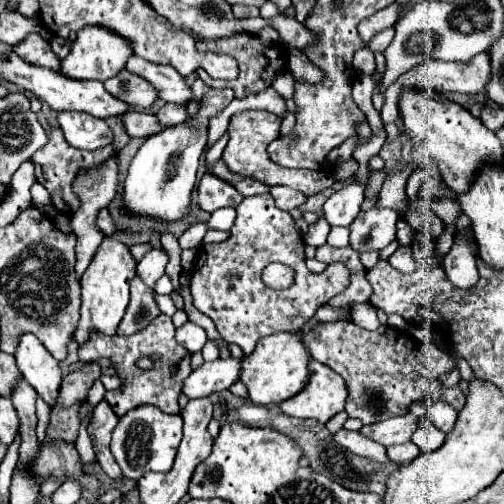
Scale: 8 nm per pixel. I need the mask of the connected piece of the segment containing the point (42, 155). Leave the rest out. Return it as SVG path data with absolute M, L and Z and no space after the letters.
M52 127L50 131L50 141L44 149L36 151L32 155L32 161L36 165L36 179L54 195L54 193L60 193L62 195L62 203L54 203L56 209L60 213L74 213L78 207L80 207L80 199L78 195L72 191L72 183L76 179L76 175L80 171L88 171L92 167L98 167L100 163L104 163L106 159L110 157L116 157L118 155L118 149L114 149L114 145L110 147L104 147L100 151L82 151L82 149L74 149L72 145L66 143L64 135L62 135L62 129L60 127Z

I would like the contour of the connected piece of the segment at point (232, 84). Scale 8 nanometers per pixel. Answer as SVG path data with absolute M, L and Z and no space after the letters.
M240 33L240 35L232 35L230 39L218 39L218 41L198 41L196 43L198 51L218 51L218 53L228 53L232 55L236 61L238 61L238 67L240 67L240 75L236 81L228 81L226 89L232 89L234 95L238 99L250 95L250 93L258 93L258 91L264 91L266 87L270 87L274 75L278 71L284 69L286 65L286 53L282 47L266 47L256 35L250 35L250 33Z

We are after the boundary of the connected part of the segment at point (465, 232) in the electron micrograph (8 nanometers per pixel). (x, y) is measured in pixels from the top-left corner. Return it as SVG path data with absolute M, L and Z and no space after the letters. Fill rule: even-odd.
M460 213L456 217L456 235L454 235L454 245L442 259L442 269L450 283L454 287L474 287L478 281L478 267L476 267L476 257L478 257L478 247L474 241L468 237L470 235L470 219Z

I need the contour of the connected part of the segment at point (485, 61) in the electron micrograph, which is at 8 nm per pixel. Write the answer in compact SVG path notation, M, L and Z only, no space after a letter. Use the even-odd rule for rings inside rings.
M478 53L474 59L466 61L466 63L446 63L446 61L438 61L438 59L428 59L420 65L416 65L414 69L406 71L404 75L400 75L388 89L386 89L386 101L382 107L382 121L400 121L400 111L398 111L398 101L404 89L418 89L418 91L426 91L426 93L444 93L444 91L458 91L458 93L484 93L484 87L490 79L490 57L488 53Z

